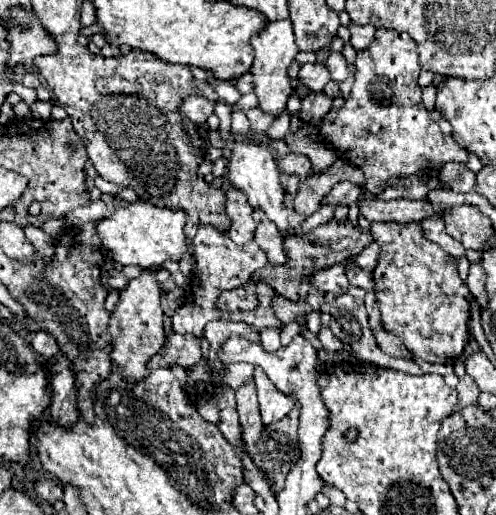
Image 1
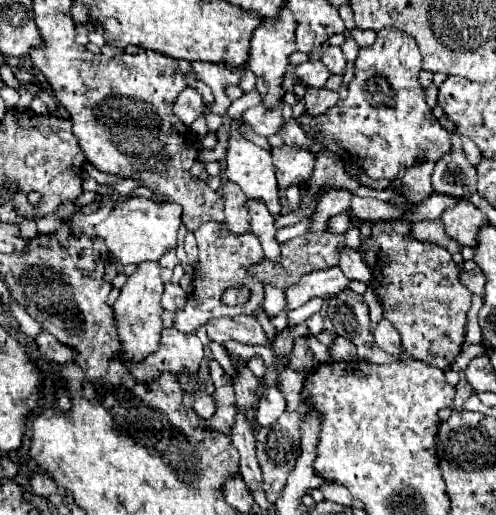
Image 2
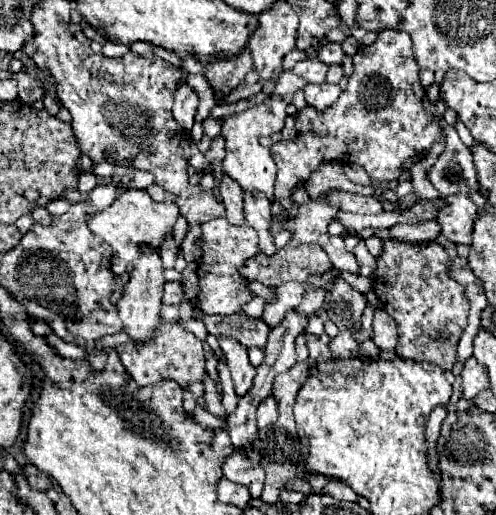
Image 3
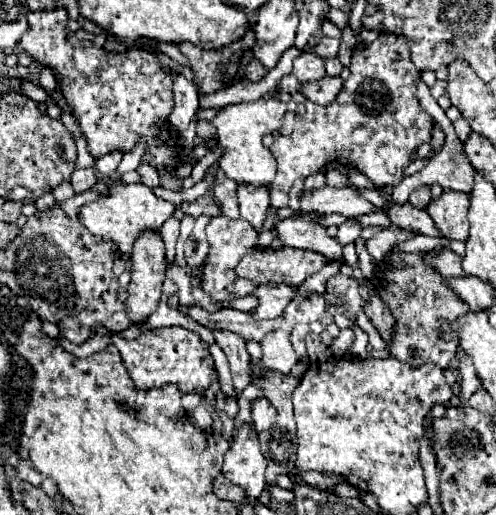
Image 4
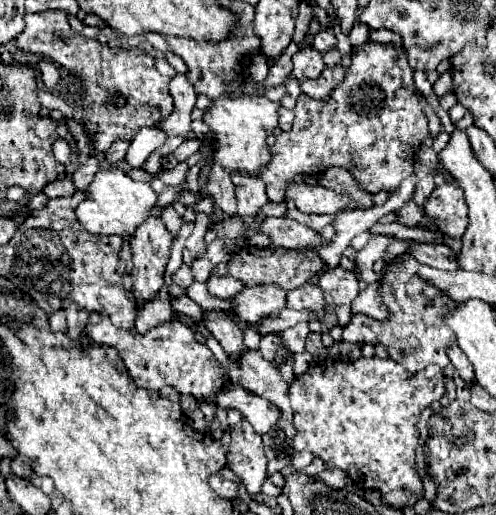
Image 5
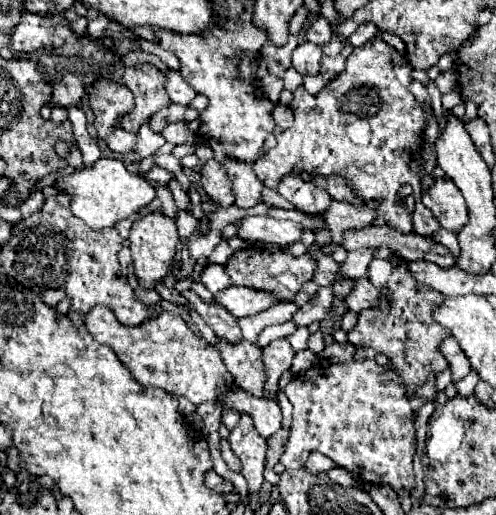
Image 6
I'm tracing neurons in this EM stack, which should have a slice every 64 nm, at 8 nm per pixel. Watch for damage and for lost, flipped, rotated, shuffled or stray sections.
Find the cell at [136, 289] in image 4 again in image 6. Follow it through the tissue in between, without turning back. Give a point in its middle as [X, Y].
[153, 239]

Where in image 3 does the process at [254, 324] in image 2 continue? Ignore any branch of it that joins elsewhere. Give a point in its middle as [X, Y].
[249, 332]

